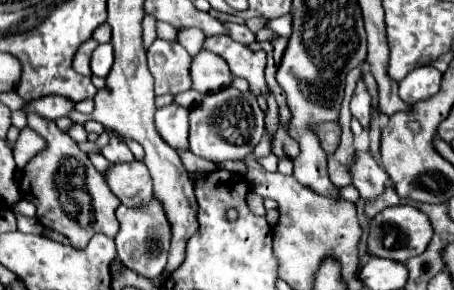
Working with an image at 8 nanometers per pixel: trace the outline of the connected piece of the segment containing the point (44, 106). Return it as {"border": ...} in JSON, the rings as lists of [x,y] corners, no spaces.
{"border":[[[48,96],[48,98],[38,98],[36,102],[26,102],[24,112],[26,114],[38,114],[46,120],[56,122],[62,116],[68,116],[74,110],[76,102],[68,102],[66,98],[56,98],[56,96]]]}

